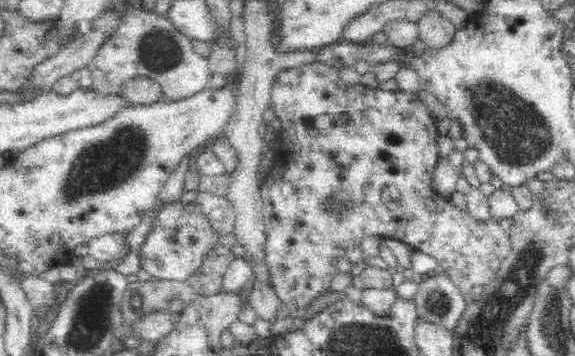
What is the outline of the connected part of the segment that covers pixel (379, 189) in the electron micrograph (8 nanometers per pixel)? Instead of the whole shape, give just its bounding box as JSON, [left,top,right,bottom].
[261,62,511,313]

